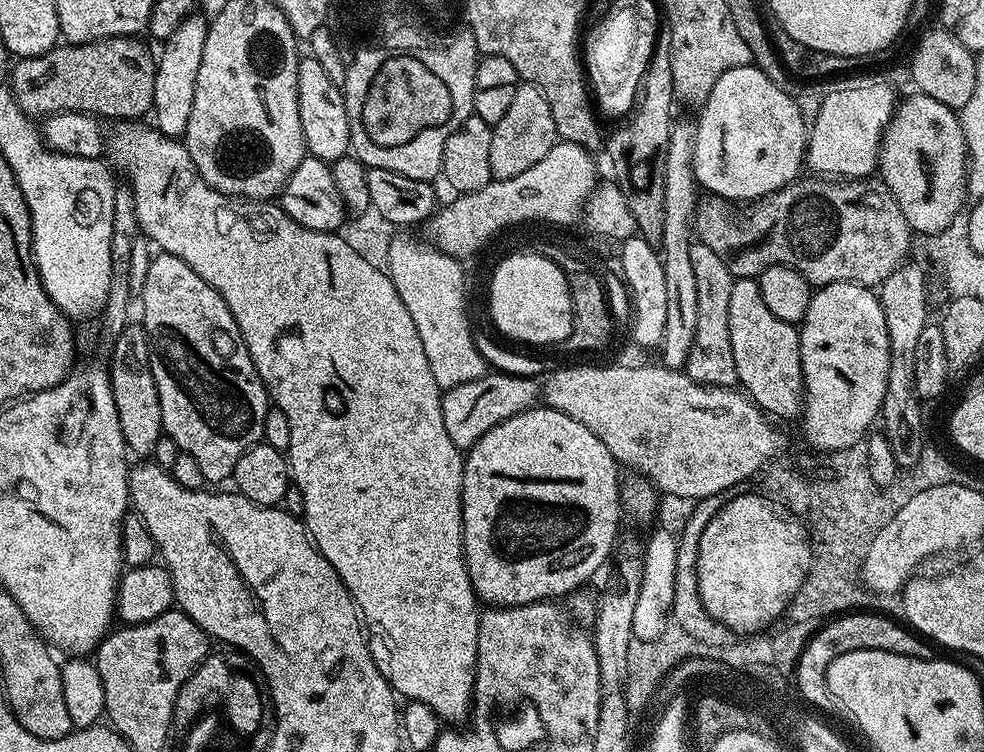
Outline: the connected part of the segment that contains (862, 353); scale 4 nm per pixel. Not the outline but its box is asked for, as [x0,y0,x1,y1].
[798,282,888,452]

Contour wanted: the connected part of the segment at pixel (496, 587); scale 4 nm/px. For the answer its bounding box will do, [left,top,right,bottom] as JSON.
[462,406,622,608]

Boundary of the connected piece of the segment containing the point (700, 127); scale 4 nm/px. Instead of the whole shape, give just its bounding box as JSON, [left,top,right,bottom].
[692,64,809,202]

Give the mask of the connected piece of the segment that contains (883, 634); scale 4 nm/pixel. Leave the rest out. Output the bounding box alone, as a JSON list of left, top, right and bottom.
[794,610,937,712]

